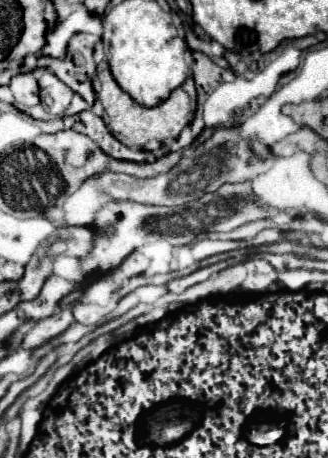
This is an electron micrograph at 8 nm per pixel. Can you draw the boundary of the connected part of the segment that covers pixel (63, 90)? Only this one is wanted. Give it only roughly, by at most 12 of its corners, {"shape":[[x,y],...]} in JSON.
{"shape":[[51,73],[39,79],[41,105],[61,115],[75,95]]}

